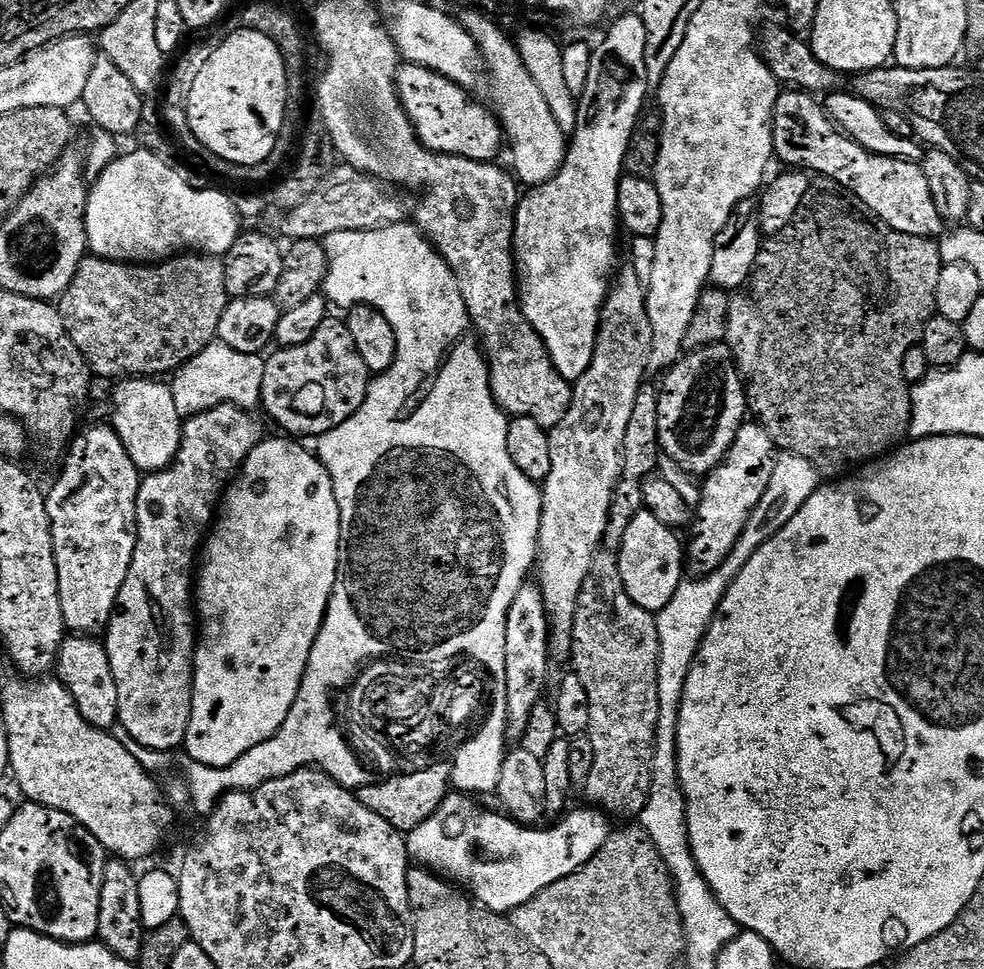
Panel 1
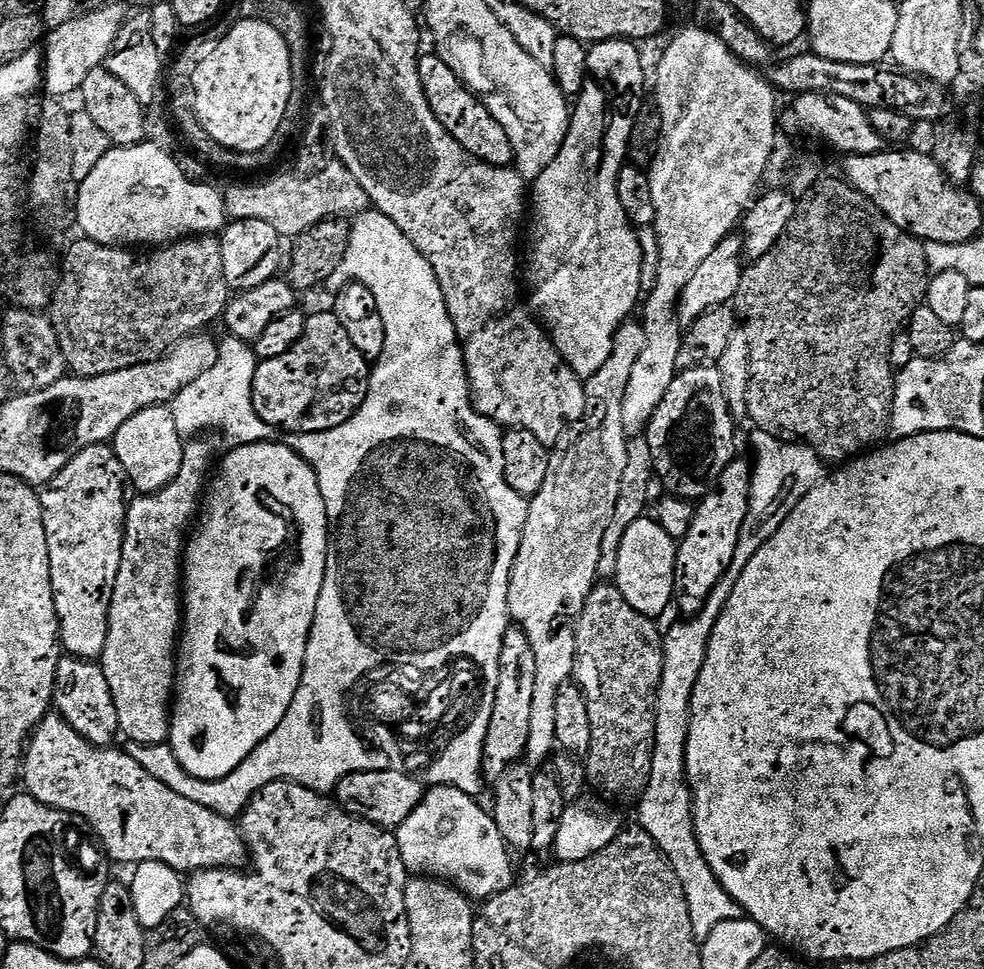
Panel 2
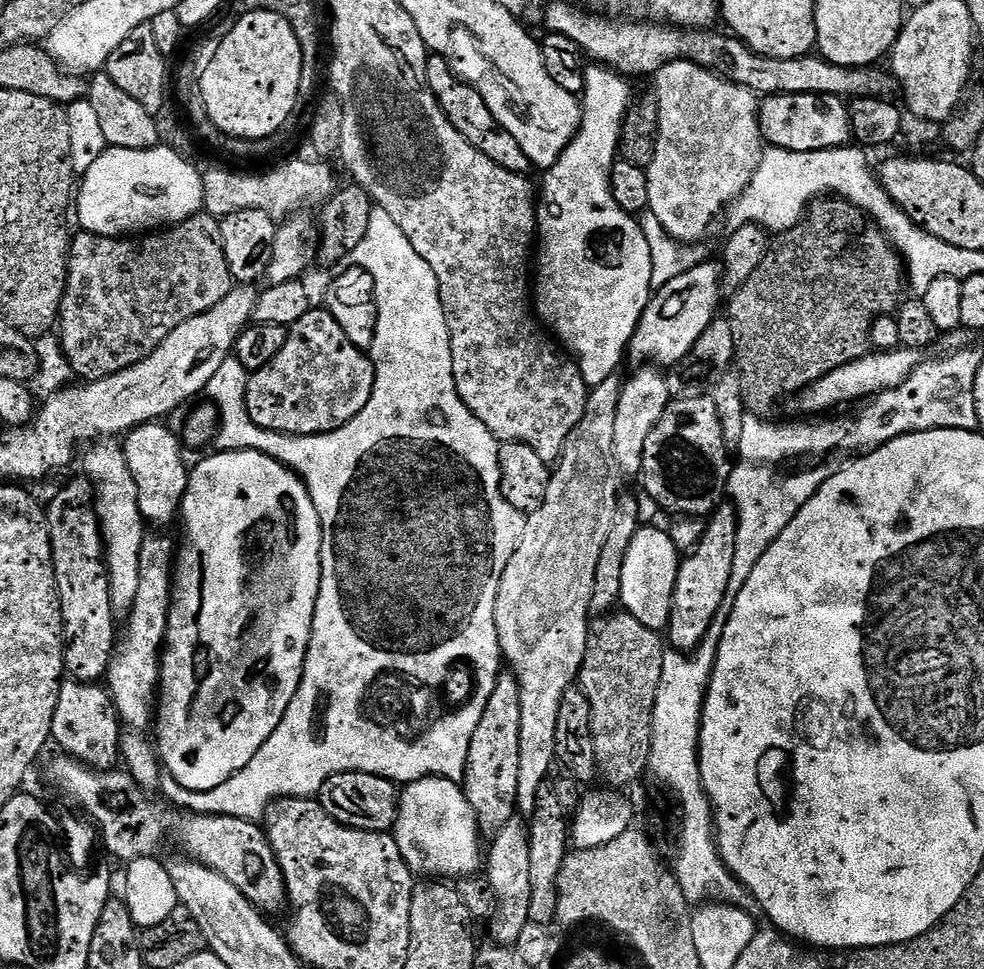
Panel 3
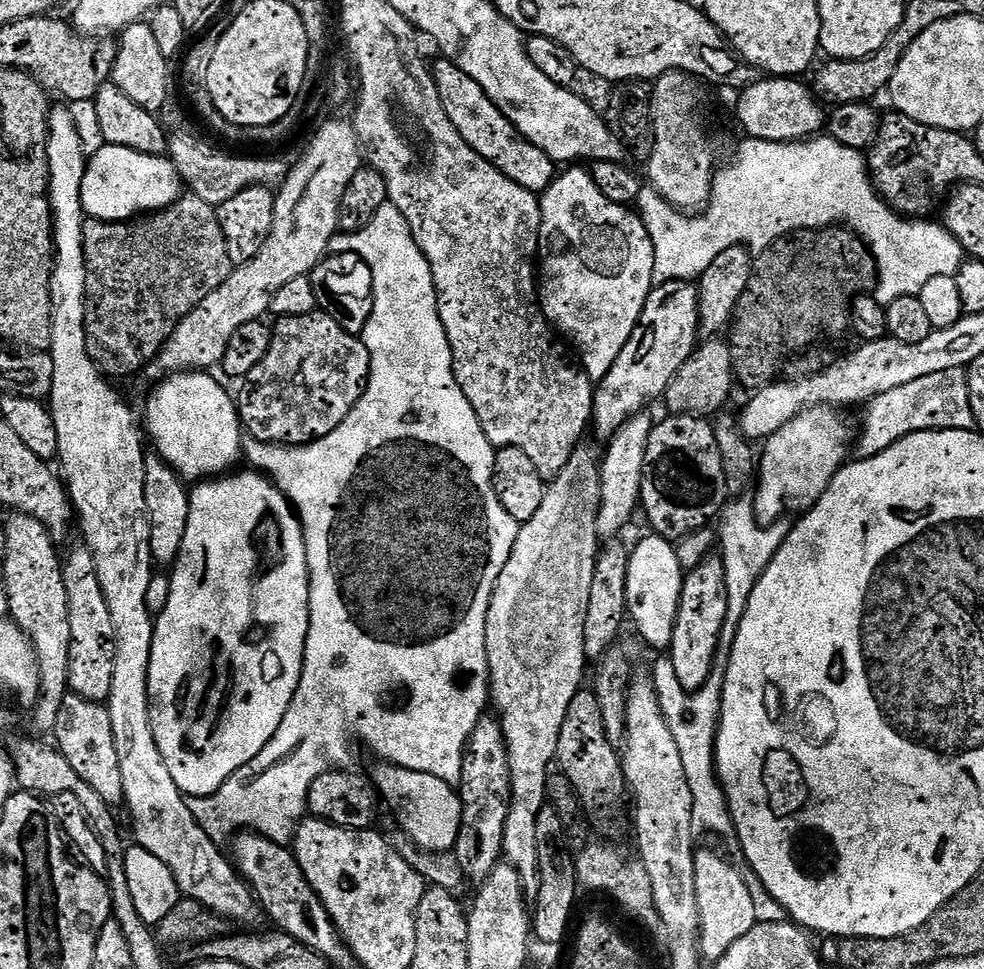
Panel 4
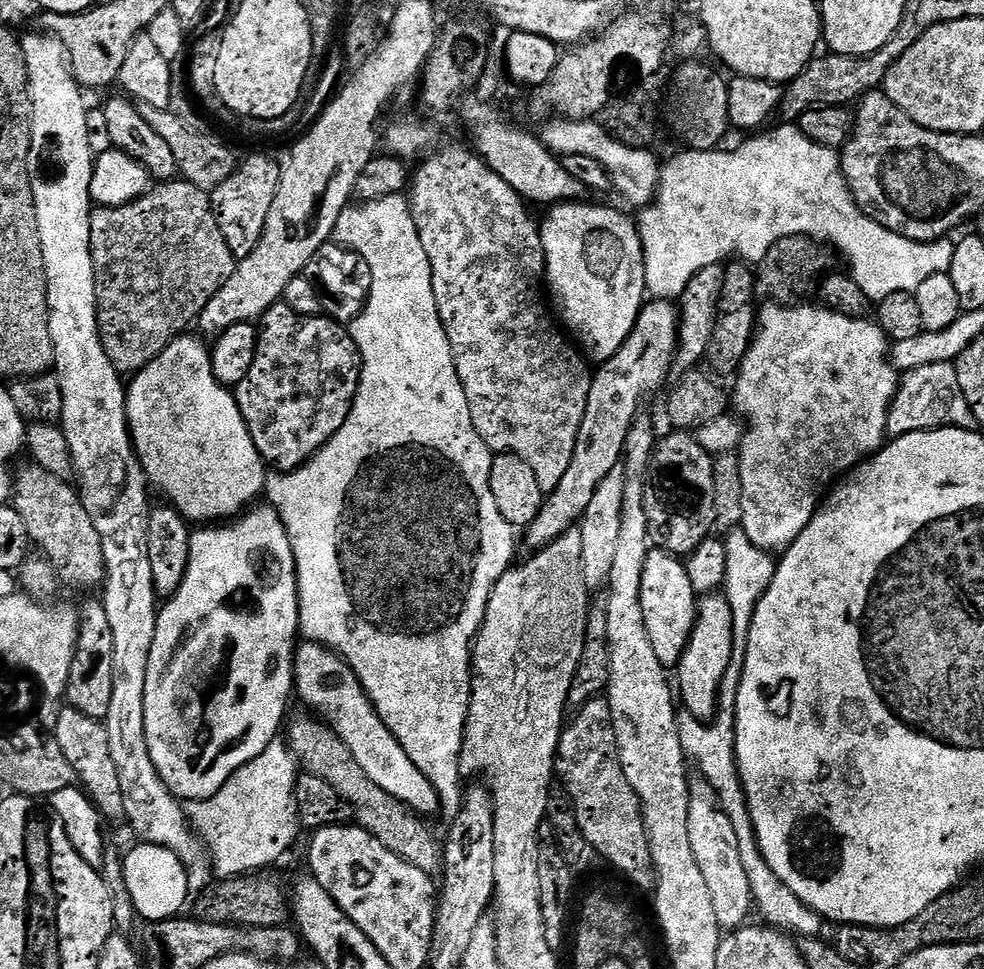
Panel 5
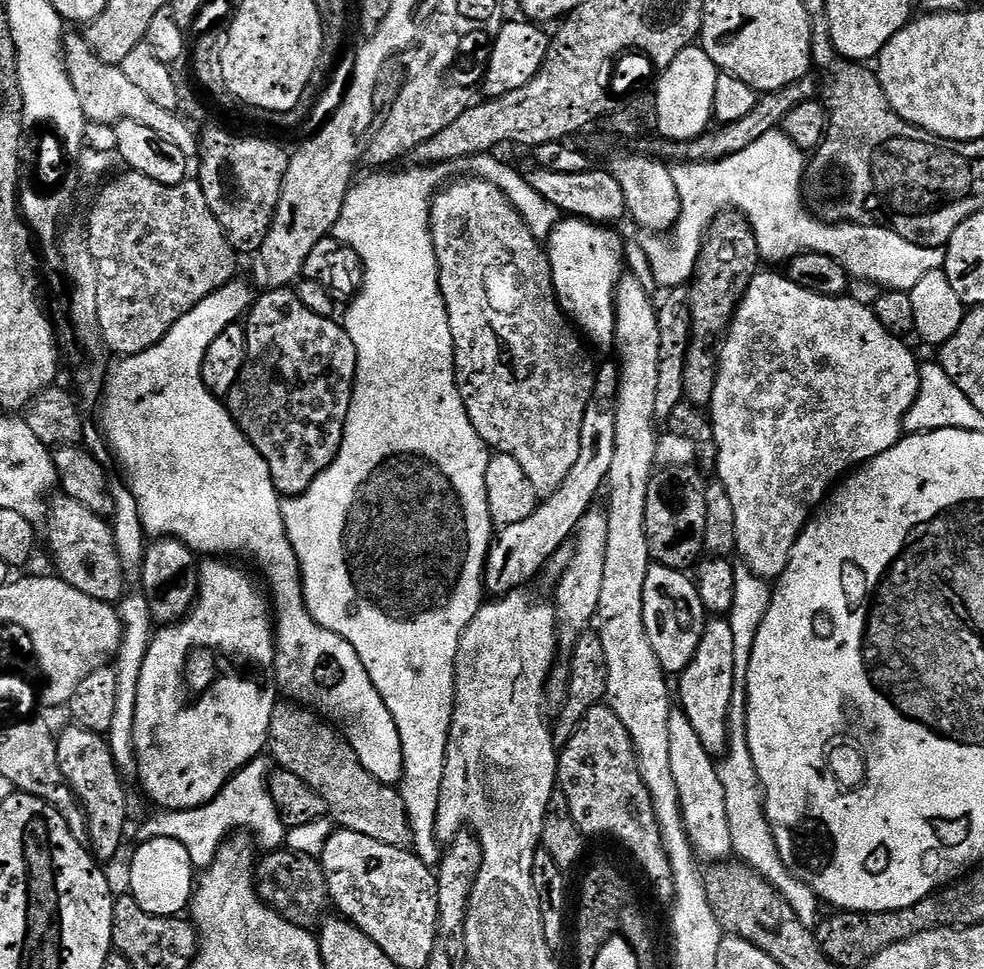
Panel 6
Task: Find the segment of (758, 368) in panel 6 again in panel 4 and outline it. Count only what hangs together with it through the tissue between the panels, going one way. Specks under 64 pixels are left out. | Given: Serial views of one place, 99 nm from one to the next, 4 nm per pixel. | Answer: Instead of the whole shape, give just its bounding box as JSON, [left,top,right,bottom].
[754,407,854,526]

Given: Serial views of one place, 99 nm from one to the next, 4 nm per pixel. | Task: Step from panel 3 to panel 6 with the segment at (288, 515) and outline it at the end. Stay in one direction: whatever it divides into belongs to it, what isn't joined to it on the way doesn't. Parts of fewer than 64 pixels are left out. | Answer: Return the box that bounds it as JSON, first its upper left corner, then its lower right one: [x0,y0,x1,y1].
[134,558,278,812]

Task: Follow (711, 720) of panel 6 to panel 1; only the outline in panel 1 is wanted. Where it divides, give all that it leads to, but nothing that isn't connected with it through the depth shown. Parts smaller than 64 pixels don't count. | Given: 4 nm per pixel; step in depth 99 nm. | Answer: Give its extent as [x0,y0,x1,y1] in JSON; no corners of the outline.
[686,422,778,578]

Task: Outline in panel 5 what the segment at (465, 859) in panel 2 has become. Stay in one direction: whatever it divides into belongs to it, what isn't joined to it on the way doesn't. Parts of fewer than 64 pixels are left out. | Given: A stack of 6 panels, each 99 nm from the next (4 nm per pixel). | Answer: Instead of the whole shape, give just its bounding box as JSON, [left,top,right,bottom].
[294,642,441,818]

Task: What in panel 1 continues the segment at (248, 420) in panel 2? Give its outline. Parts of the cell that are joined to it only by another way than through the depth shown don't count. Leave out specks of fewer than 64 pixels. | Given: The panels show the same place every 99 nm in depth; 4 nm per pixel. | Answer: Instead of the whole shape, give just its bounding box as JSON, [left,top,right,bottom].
[170,342,264,418]

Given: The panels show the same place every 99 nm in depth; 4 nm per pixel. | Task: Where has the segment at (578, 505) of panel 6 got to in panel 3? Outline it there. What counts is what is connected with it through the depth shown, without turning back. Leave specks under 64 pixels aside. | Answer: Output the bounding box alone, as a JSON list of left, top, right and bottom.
[626,263,722,365]

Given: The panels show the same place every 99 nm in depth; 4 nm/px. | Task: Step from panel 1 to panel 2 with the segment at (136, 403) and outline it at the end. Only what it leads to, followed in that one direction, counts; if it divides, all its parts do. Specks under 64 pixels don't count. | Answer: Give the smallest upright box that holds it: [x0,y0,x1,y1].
[110,406,186,494]

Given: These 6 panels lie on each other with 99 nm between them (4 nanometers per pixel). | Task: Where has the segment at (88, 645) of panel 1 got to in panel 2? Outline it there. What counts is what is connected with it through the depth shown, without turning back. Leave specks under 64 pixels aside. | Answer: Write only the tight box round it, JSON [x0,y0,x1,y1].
[52,655,121,748]

